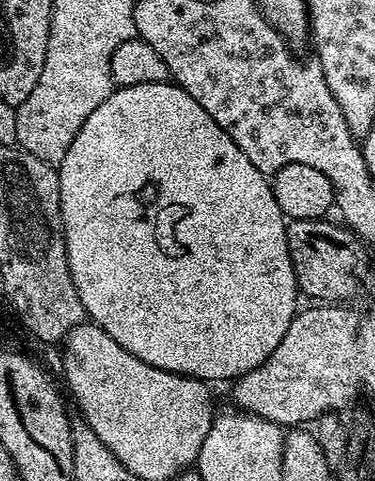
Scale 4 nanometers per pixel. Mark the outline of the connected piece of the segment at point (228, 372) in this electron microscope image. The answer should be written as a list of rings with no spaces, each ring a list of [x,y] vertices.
[[[171,80],[158,84],[134,84],[113,89],[112,95],[106,100],[102,100],[102,104],[98,104],[98,108],[94,108],[94,112],[90,112],[90,116],[86,116],[86,124],[82,124],[78,136],[74,136],[74,144],[70,144],[70,152],[66,152],[66,156],[58,164],[58,173],[66,256],[70,264],[70,276],[74,280],[74,288],[78,288],[78,300],[82,300],[85,315],[96,325],[101,326],[111,338],[118,340],[118,344],[122,344],[122,348],[126,348],[126,352],[138,356],[138,360],[150,364],[153,368],[162,368],[166,372],[175,374],[185,374],[188,378],[200,378],[209,384],[217,384],[216,382],[228,384],[241,378],[246,372],[258,368],[270,356],[270,352],[274,352],[274,348],[278,348],[282,336],[286,336],[286,328],[290,328],[290,320],[294,320],[294,316],[298,313],[298,305],[296,306],[298,291],[288,251],[288,227],[284,213],[282,208],[278,208],[278,200],[274,200],[271,181],[262,172],[258,172],[258,168],[254,168],[254,164],[250,164],[250,160],[246,160],[246,152],[242,152],[238,148],[238,144],[234,144],[234,140],[230,140],[230,136],[226,136],[226,132],[222,128],[218,128],[218,124],[214,124],[214,116],[210,116],[210,112],[206,112],[206,108],[202,108],[202,104],[198,104],[198,100],[194,100],[194,96],[190,96],[190,92],[186,92]]]

